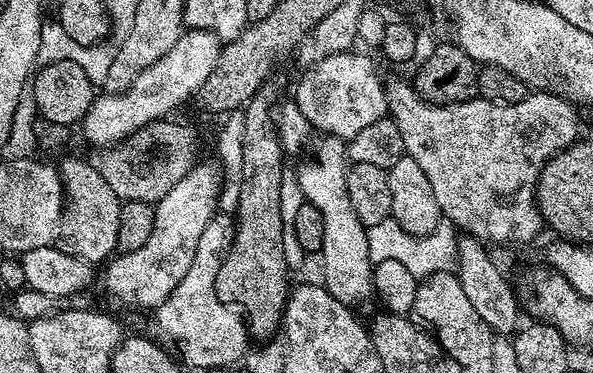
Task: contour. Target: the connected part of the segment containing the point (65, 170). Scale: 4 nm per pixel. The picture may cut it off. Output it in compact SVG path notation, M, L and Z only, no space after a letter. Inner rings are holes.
M86 158L63 160L62 163L59 163L59 172L67 196L67 210L61 221L59 247L63 253L70 254L71 257L81 258L92 265L98 265L101 262L104 264L117 251L119 213L123 200L111 190L111 185L107 185L107 181L103 181L103 177L99 177L99 173L95 173L95 169Z

